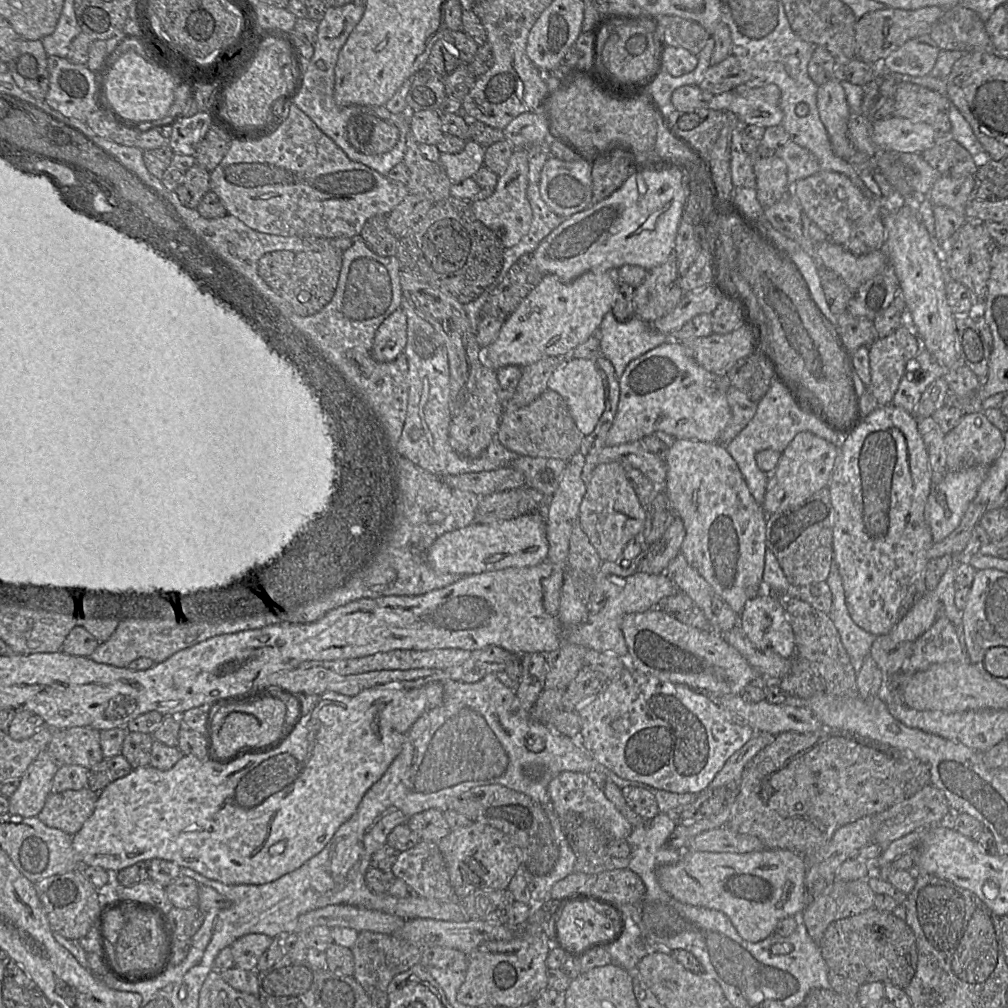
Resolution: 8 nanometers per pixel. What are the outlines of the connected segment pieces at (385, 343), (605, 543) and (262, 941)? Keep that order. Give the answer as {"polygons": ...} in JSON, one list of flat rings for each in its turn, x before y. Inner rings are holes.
{"polygons":[[[402,308,392,312,375,333,372,356,378,362,396,359,407,343,407,316]],[[619,462,597,464,580,504,578,521,600,558,603,561,618,560,627,543,642,532,645,517,645,508,626,477,623,465]],[[260,933,248,934,237,939,231,945,235,967,245,971,255,971,259,958,272,942,273,938]]]}

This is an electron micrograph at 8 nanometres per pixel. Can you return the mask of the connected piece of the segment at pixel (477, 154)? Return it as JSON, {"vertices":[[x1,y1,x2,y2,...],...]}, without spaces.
{"vertices":[[471,140,457,154,441,153,439,164,452,182,471,178,484,164,485,148]]}

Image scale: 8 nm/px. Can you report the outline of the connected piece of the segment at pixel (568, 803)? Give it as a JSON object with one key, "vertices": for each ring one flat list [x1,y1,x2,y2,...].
{"vertices":[[565,771,556,776,548,786,550,796,549,810,556,816,577,813,593,821,614,840,626,839,634,828,616,808,602,789,585,773]]}

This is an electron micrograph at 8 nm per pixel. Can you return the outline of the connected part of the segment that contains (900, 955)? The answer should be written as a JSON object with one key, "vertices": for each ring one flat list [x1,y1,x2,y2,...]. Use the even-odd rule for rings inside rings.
{"vertices":[[875,908,832,922,825,930,819,948,829,970,860,985,880,981,905,989,917,968,918,951,912,929,905,919]]}

